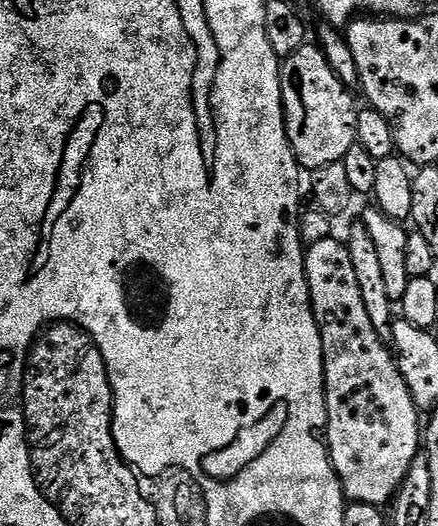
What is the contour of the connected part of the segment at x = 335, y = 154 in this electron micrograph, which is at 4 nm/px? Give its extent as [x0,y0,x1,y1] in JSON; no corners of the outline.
[279,44,359,172]

